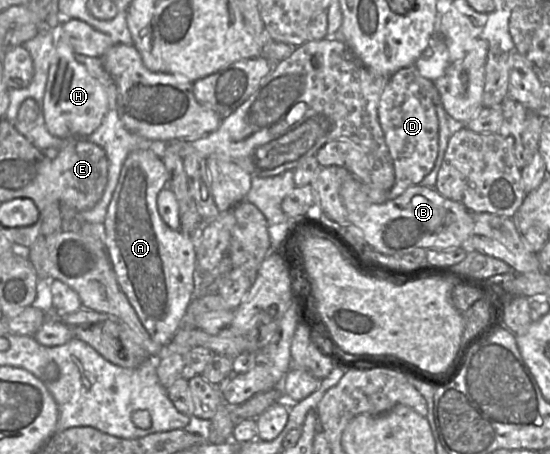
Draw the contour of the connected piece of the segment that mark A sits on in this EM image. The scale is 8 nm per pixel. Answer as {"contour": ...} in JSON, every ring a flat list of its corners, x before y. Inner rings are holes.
{"contour":[[146,149,131,152,123,163,103,221,106,232,105,244,120,290,151,339,161,346,166,345,178,331,194,299,198,278,194,238,185,235,179,229,170,228,158,211,157,197,160,191,167,186,167,181,168,173,157,150]]}

